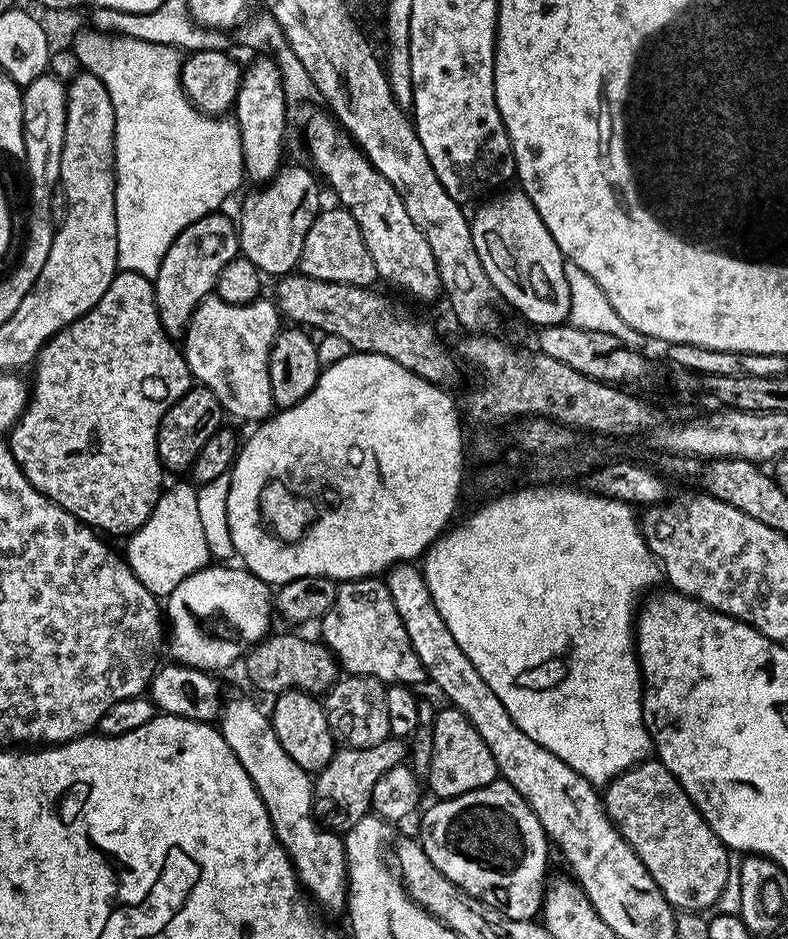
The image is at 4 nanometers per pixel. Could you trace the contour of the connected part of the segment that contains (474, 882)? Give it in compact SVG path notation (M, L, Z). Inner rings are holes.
M504 779L491 780L486 786L464 794L437 799L424 812L418 839L430 862L438 866L450 882L454 882L469 896L478 898L491 908L497 908L506 918L532 920L540 911L542 887L546 882L544 867L548 864L550 841L538 822L534 810Z

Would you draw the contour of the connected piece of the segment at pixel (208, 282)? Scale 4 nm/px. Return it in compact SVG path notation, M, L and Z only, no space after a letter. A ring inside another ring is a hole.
M223 211L211 212L208 216L198 218L166 250L162 266L154 281L156 289L156 309L160 311L160 321L165 332L173 338L183 337L188 326L188 319L207 296L213 295L216 279L230 261L237 259L240 252L240 238L237 225Z

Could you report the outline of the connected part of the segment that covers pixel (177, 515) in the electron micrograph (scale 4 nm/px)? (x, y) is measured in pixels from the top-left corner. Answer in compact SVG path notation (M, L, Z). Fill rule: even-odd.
M188 484L165 487L146 522L127 537L128 566L138 582L142 582L142 586L146 586L146 590L150 590L150 594L157 598L167 598L178 582L210 564L208 532L204 529L204 516L200 513L200 500L195 492L197 489Z

